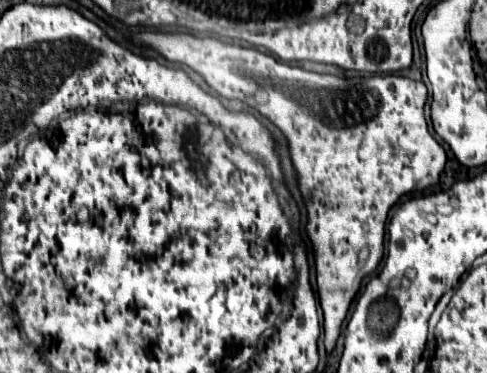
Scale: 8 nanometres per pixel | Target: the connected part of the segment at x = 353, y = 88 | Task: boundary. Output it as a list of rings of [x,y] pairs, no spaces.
[[[132,33],[130,41],[138,47],[158,51],[170,63],[192,67],[204,77],[208,87],[228,101],[242,101],[256,109],[262,117],[274,123],[288,141],[288,153],[296,171],[298,189],[308,209],[306,233],[312,241],[316,261],[318,295],[326,319],[326,353],[332,353],[340,327],[346,319],[352,299],[356,297],[364,275],[370,275],[384,255],[384,223],[390,207],[406,193],[422,191],[440,183],[440,173],[446,165],[442,145],[428,133],[424,119],[424,103],[428,97],[426,85],[400,75],[374,77],[336,77],[300,69],[300,61],[281,61],[272,54],[226,43],[216,37],[196,37],[190,33]]]

